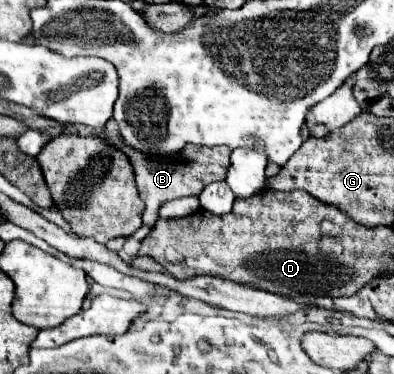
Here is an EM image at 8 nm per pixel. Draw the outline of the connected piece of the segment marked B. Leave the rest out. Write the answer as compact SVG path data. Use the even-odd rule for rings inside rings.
M100 132L98 138L106 140L110 146L118 148L120 152L124 152L130 158L130 164L136 172L136 186L140 192L142 202L146 204L144 212L142 212L142 220L148 226L154 226L158 220L158 210L164 202L176 200L176 198L184 198L184 196L198 196L206 184L216 182L216 180L224 180L228 174L228 164L230 164L230 154L232 150L226 146L218 146L218 148L200 148L200 146L184 146L184 150L180 154L172 156L148 156L144 152L138 152L136 148L128 146L120 134L116 136L108 136L106 132Z

